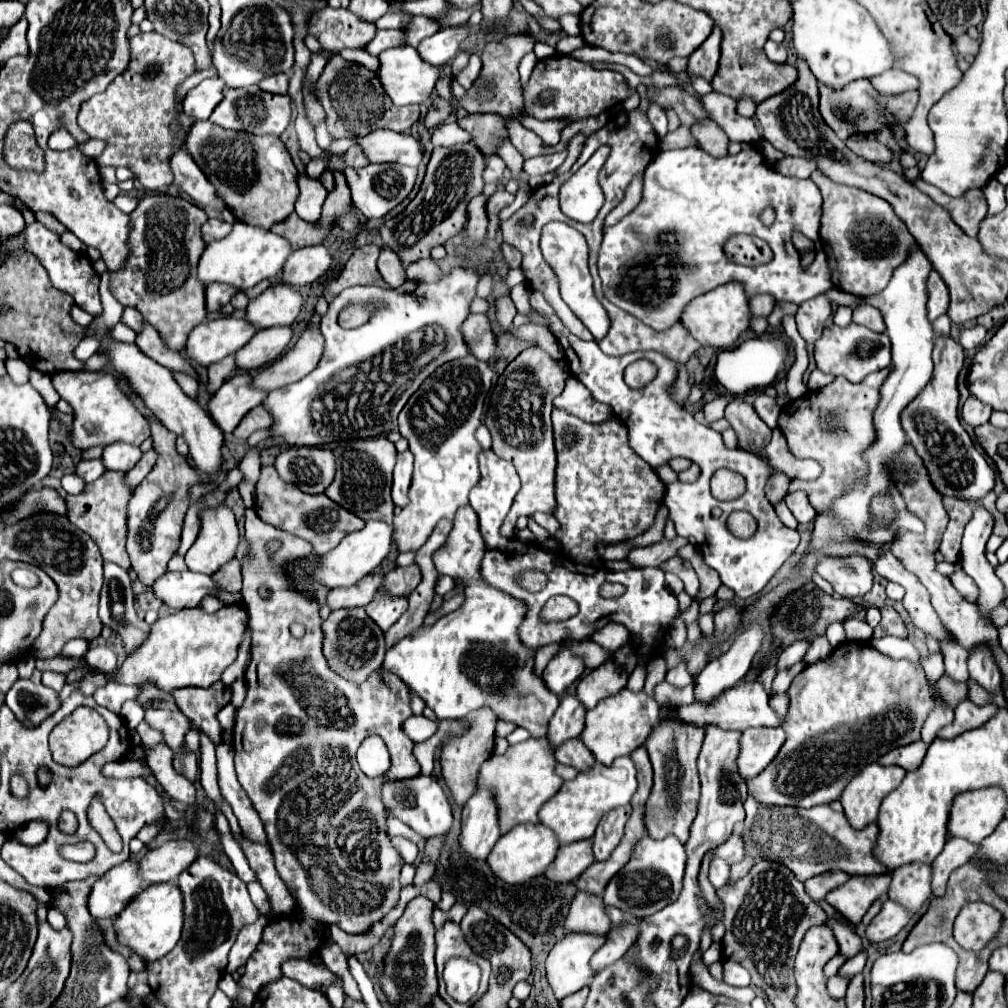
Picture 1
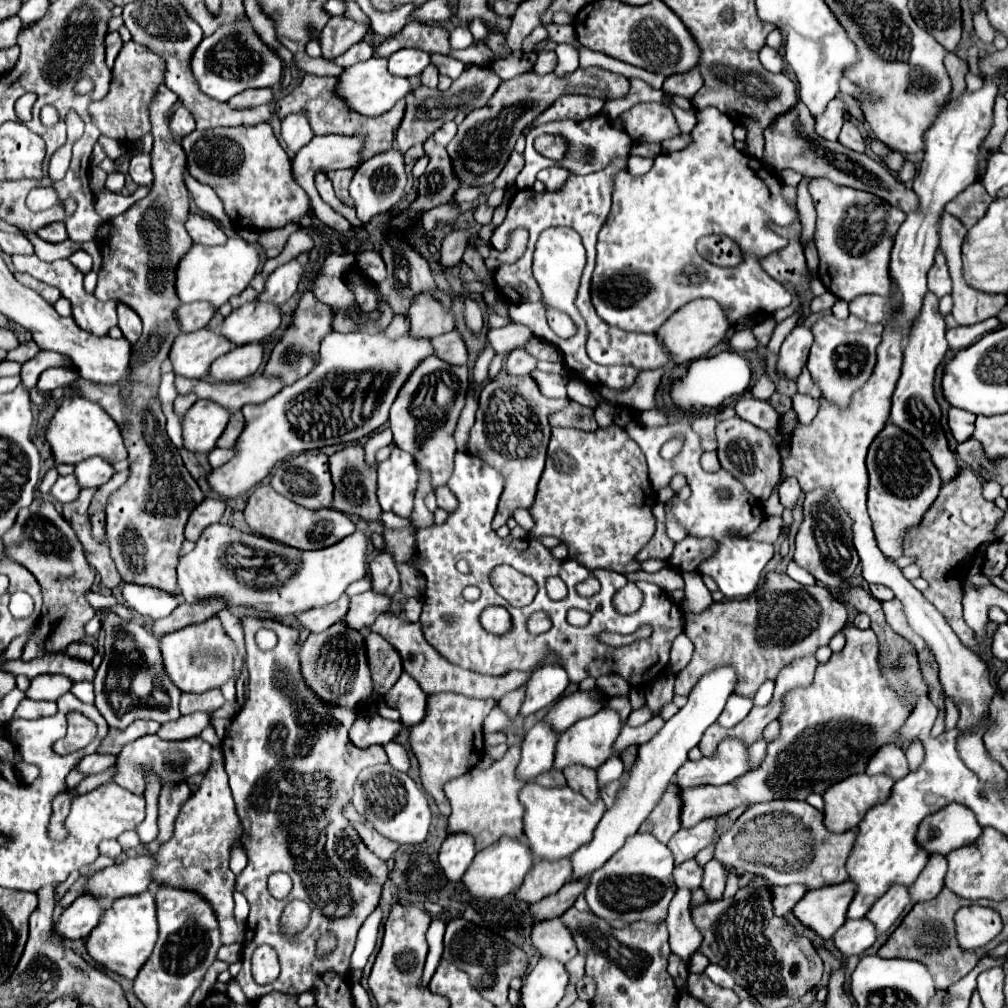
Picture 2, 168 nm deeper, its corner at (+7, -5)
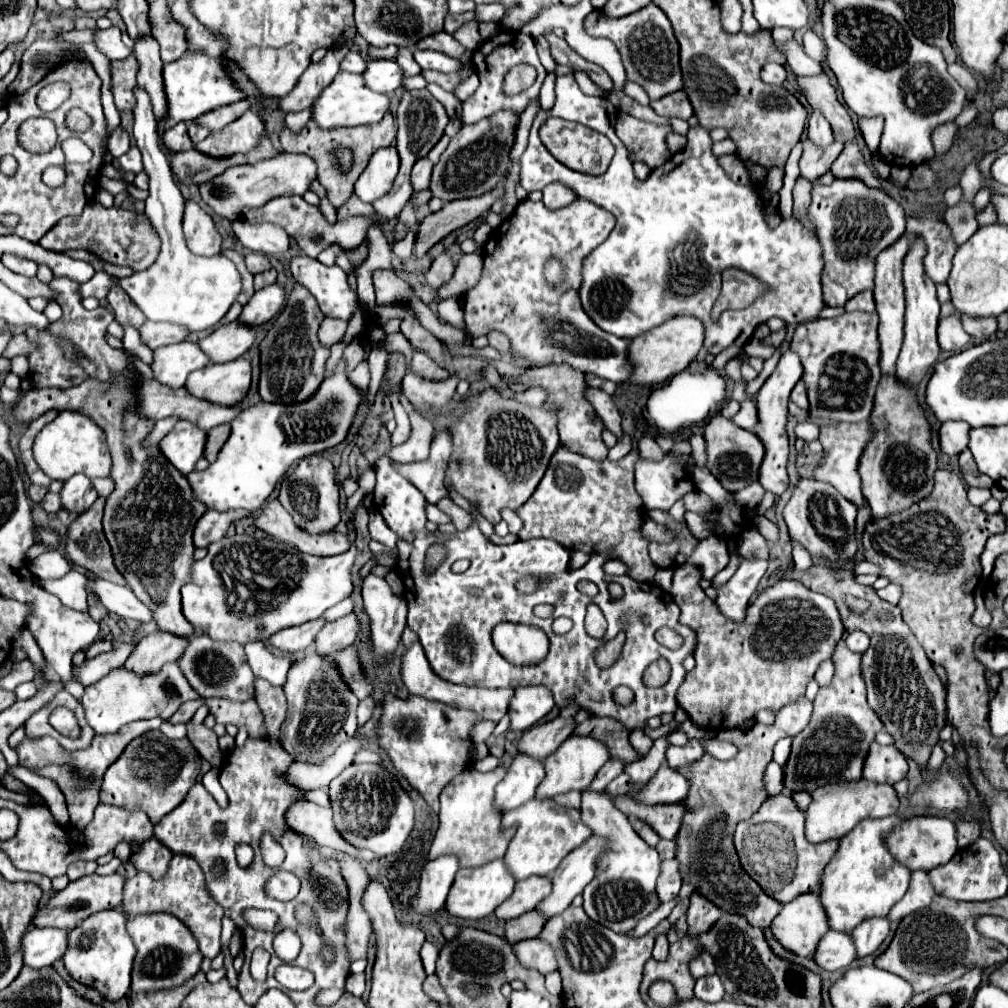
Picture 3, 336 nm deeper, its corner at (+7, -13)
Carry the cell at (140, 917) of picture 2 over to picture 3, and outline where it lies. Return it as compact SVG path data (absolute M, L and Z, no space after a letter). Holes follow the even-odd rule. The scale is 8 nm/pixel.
M103 910L85 918L69 932L69 944L63 954L63 964L69 976L81 984L95 988L105 1000L117 1002L129 992L131 966L133 966L133 940L125 932L127 918L119 910Z

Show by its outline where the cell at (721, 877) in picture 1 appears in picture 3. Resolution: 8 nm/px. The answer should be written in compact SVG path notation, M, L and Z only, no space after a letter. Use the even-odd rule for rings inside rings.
M663 860L661 862L661 874L657 878L657 896L661 902L675 900L681 890L681 876L677 868L677 860Z

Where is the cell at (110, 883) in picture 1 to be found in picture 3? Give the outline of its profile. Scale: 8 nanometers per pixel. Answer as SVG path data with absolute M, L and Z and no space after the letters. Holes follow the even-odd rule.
M29 928L21 940L23 964L39 970L51 966L65 952L67 930L61 928Z

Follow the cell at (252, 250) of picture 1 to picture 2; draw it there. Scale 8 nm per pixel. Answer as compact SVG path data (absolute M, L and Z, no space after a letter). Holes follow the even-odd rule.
M241 236L229 238L221 246L201 246L193 244L193 248L185 254L177 268L177 294L183 300L183 304L207 300L213 302L215 308L225 304L231 296L241 294L253 280L253 276L259 272L261 256L255 244L247 242Z

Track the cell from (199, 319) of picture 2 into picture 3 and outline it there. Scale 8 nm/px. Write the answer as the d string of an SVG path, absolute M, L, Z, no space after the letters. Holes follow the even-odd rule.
M145 322L139 328L139 334L141 334L141 342L151 350L159 346L181 342L189 336L185 328L177 328L175 324L153 324L153 322Z

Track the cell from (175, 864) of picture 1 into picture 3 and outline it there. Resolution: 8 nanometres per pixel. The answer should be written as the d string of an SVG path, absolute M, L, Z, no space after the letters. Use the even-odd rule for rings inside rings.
M117 872L111 874L111 876L97 876L97 874L81 876L81 878L73 880L73 882L69 882L67 888L63 888L59 892L53 892L49 896L47 904L33 914L31 924L37 926L37 928L51 926L51 928L71 930L81 920L85 920L87 916L91 916L95 912L109 910L109 908L117 908L121 904L121 896L123 896L123 876L119 876Z

